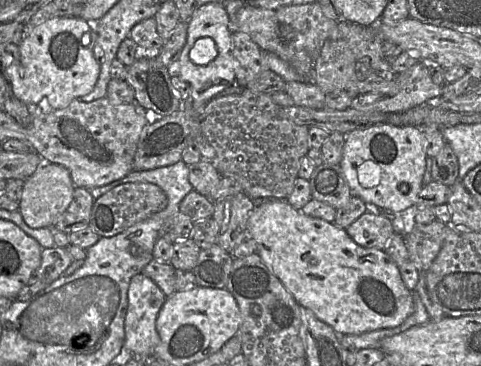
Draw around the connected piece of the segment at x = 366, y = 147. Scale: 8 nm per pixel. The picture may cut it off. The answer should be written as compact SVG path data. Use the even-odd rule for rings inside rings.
M381 124L345 134L343 157L339 165L352 195L384 211L398 213L416 203L423 187L426 159L425 138L418 127ZM401 183L409 185L407 194L400 191Z

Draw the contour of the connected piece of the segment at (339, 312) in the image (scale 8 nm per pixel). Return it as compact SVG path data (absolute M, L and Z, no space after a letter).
M286 200L256 206L248 219L247 232L257 243L257 253L283 283L295 301L310 309L338 335L362 334L402 324L414 311L412 292L405 286L400 267L384 251L358 245L346 229L293 208Z

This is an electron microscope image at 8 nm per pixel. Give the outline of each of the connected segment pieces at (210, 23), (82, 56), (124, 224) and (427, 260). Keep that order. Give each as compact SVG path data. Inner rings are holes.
M219 2L199 6L188 21L187 42L177 61L176 72L191 87L192 109L201 115L207 103L227 87L236 84L236 59L231 20Z
M54 17L36 26L30 26L30 31L25 35L25 37L22 39L19 45L18 59L15 59L10 64L10 66L6 68L6 80L11 85L15 96L21 101L23 101L25 104L27 104L28 106L36 106L42 111L53 111L53 110L65 108L74 99L80 99L82 96L90 93L98 81L100 70L101 70L101 65L99 64L99 62L97 61L93 53L93 48L97 40L97 37L98 34L97 31L95 30L95 27L93 27L93 24L89 24L85 19L81 17ZM85 33L89 33L91 38L90 43L86 46L82 44L82 37Z
M147 182L124 183L106 192L94 201L90 227L100 237L113 237L166 208L168 198L155 184Z
M435 219L426 225L415 224L412 231L404 236L409 260L421 272L426 272L439 254L448 227L449 225Z

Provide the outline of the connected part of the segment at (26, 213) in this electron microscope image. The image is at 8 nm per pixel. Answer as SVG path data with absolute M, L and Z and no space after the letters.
M49 164L37 168L35 173L25 180L19 200L19 212L25 223L34 229L54 227L71 204L75 188L69 171L62 165Z

